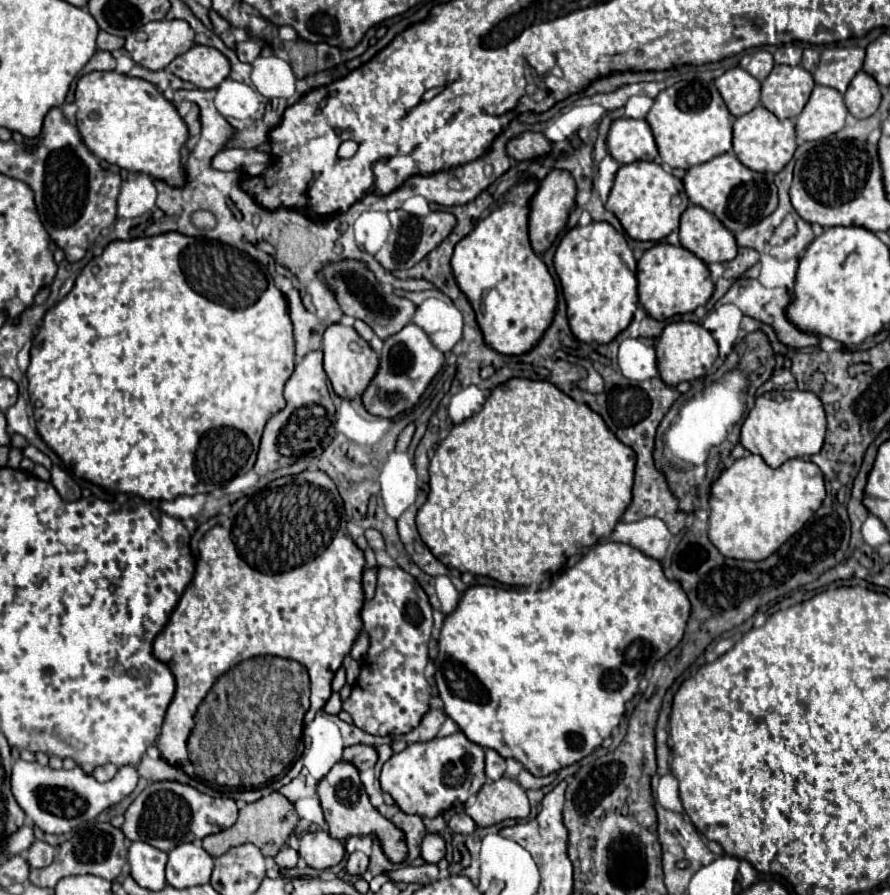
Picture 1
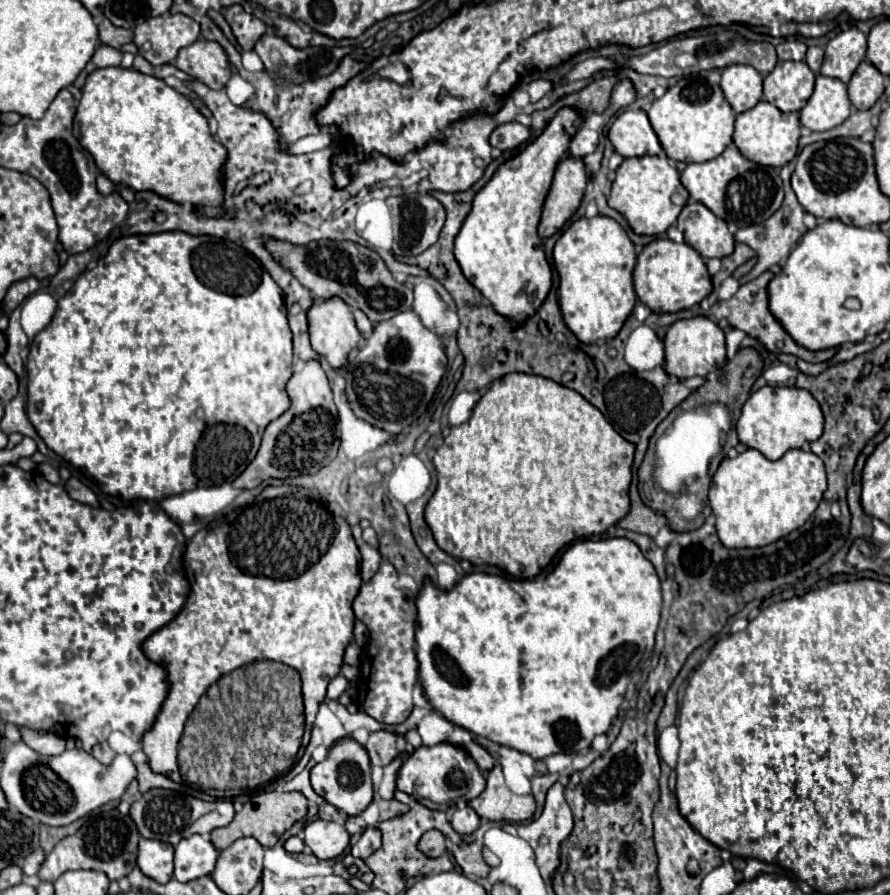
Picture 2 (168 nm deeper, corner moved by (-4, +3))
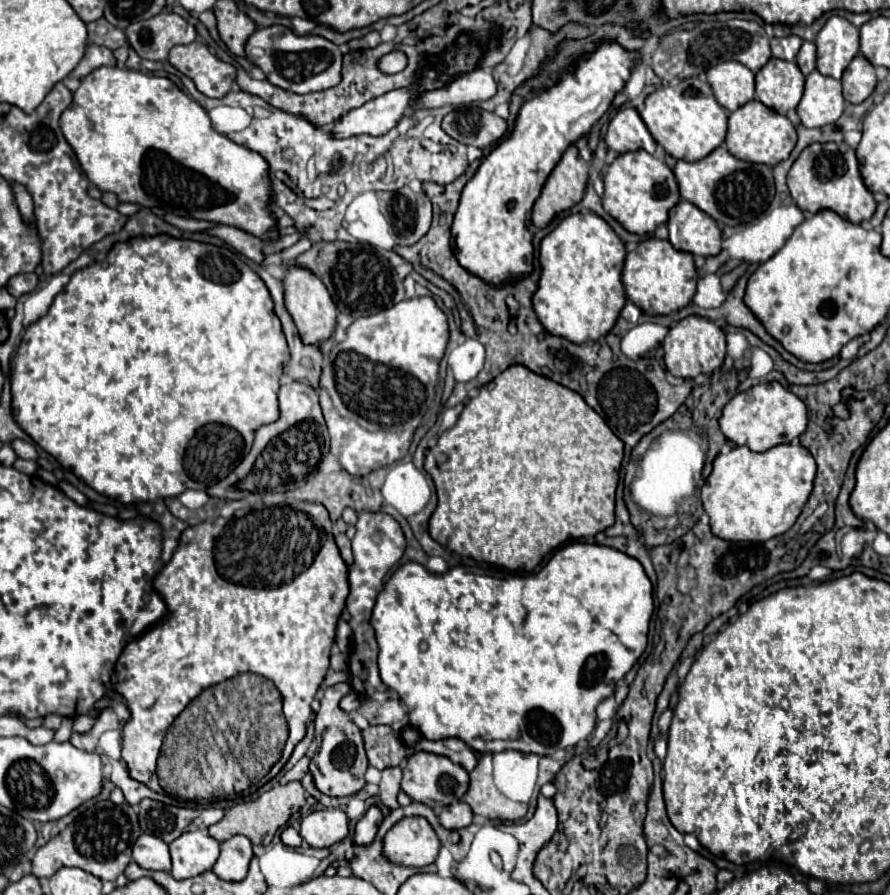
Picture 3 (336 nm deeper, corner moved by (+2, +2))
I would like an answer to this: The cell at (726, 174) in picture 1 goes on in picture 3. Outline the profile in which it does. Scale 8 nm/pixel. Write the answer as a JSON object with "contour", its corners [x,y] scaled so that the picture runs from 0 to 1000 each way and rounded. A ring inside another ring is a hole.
{"contour":[[[809,162],[798,173],[780,182],[764,178],[757,187],[757,196],[764,207],[766,222],[780,227],[800,245],[820,254],[847,249],[849,245],[854,245],[863,236],[872,216],[870,198],[863,184],[845,184],[840,180],[831,180],[825,173],[820,173],[820,169],[813,162]]]}

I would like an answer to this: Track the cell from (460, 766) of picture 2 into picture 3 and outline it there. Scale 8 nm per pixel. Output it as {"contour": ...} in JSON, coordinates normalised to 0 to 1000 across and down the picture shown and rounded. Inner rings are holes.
{"contour":[[[476,839],[463,841],[454,857],[452,884],[461,888],[463,895],[470,895],[476,899],[485,899],[485,897],[506,899],[510,893],[519,893],[519,888],[526,884],[526,864],[497,844],[476,841]]]}

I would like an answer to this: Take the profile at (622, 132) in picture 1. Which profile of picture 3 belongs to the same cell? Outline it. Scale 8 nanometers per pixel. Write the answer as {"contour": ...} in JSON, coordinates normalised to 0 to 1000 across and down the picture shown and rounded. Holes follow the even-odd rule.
{"contour":[[[712,120],[697,122],[690,128],[690,133],[683,140],[679,158],[692,171],[706,171],[706,169],[715,169],[715,166],[735,171],[735,166],[737,166],[737,158],[733,155],[730,146],[726,144],[721,131],[717,128],[717,124]]]}

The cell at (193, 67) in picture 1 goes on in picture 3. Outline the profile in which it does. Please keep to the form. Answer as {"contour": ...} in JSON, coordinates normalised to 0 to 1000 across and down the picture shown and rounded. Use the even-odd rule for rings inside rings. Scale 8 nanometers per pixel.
{"contour":[[[225,46],[193,53],[189,68],[213,86],[220,99],[234,108],[252,108],[265,88],[265,77],[240,64]]]}

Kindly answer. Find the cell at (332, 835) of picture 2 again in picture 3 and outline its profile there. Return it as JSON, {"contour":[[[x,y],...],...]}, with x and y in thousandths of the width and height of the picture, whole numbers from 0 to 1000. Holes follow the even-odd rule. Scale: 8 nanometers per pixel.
{"contour":[[[384,904],[351,906],[339,915],[337,933],[348,946],[373,946],[391,933],[391,913]]]}

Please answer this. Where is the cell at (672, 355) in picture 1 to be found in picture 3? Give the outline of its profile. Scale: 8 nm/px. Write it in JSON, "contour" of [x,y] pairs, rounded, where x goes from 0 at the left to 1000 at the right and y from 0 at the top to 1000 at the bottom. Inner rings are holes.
{"contour":[[[782,352],[762,359],[751,370],[744,388],[746,388],[748,412],[755,419],[769,421],[769,423],[780,423],[787,417],[800,417],[802,412],[807,412],[813,406],[813,399],[816,399],[813,370],[804,361],[800,361],[800,359],[791,356],[791,354],[782,354]]]}

